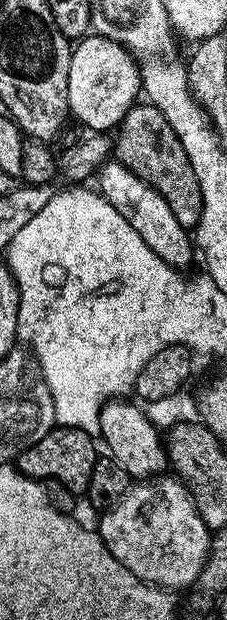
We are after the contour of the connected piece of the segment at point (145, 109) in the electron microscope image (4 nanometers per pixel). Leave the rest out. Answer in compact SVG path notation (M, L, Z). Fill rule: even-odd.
M136 103L115 130L114 157L166 199L184 229L195 230L202 215L202 191L198 179L194 179L190 159L186 159L186 151L182 151L182 143L178 143L178 135L170 131L170 123L166 123L162 111L147 103Z

